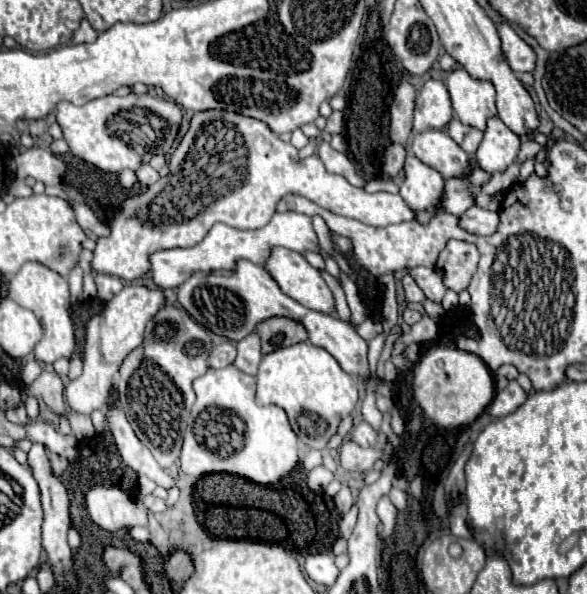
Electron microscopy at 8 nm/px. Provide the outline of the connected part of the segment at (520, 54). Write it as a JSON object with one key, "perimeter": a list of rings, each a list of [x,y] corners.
{"perimeter":[[[506,21],[498,23],[496,27],[498,27],[498,35],[502,39],[502,53],[508,59],[508,65],[512,67],[512,71],[516,71],[516,73],[532,71],[534,63],[536,63],[536,55],[534,55],[532,47],[528,43],[524,43]]]}

